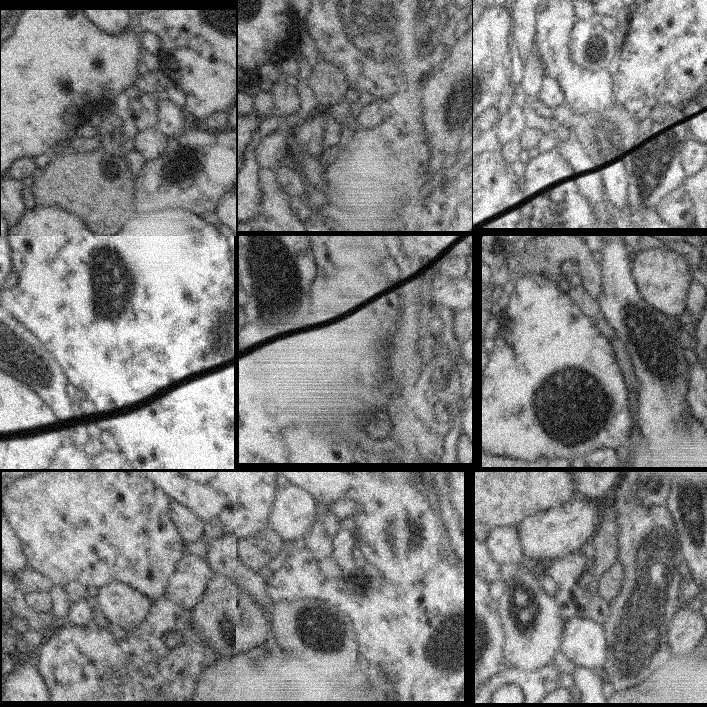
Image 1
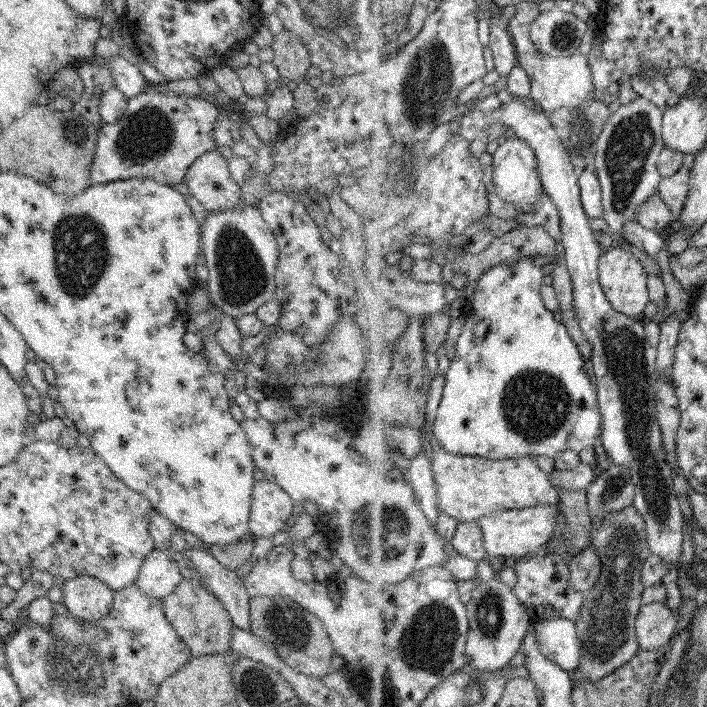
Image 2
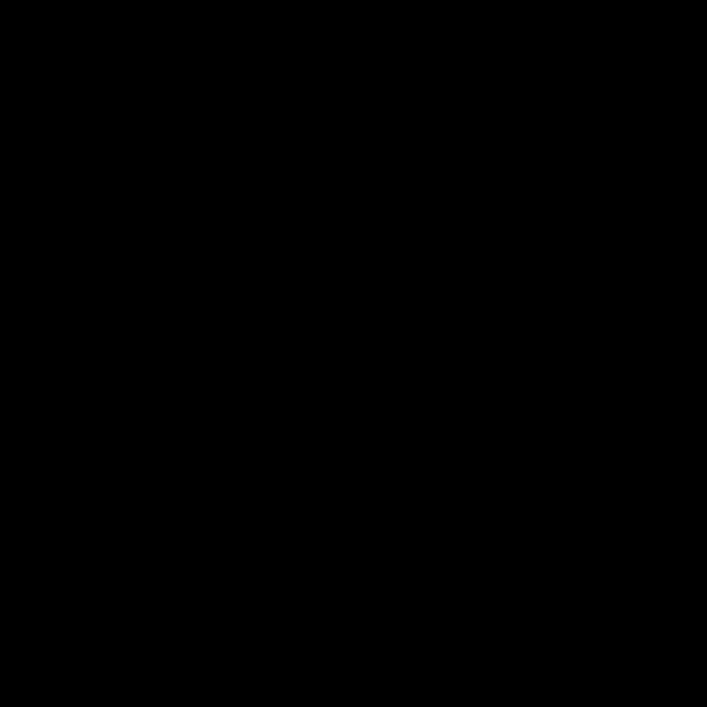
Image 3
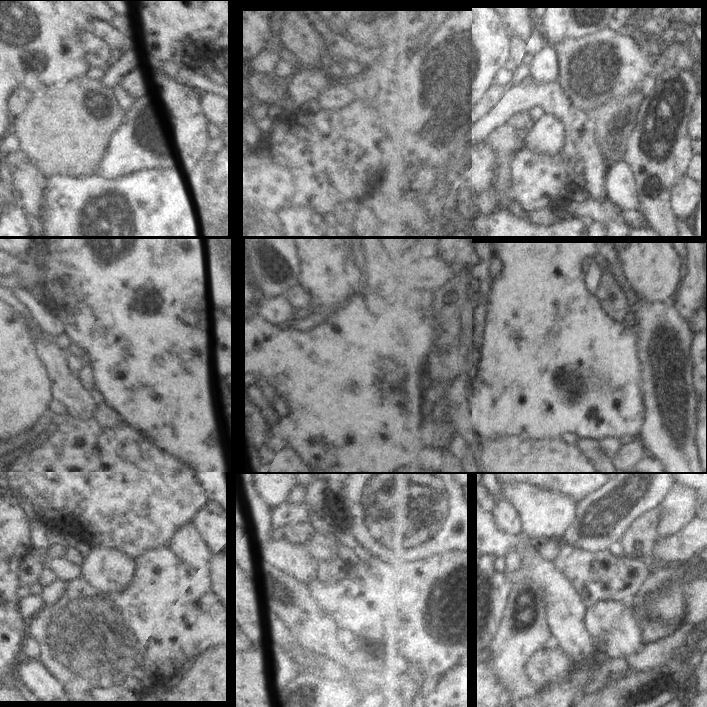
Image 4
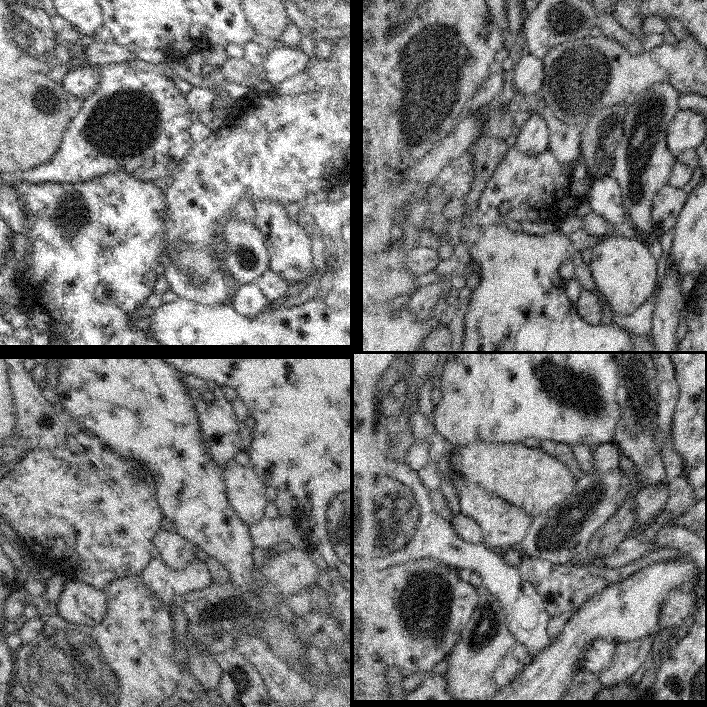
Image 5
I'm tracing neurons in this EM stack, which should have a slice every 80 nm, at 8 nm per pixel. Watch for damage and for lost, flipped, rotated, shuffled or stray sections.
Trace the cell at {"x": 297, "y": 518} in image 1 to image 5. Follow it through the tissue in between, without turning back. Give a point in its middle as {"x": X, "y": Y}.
{"x": 247, "y": 495}

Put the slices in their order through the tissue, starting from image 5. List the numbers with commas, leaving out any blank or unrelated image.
5, 4, 2, 1

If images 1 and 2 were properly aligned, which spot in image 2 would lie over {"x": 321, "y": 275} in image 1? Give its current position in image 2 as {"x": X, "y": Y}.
{"x": 283, "y": 260}

